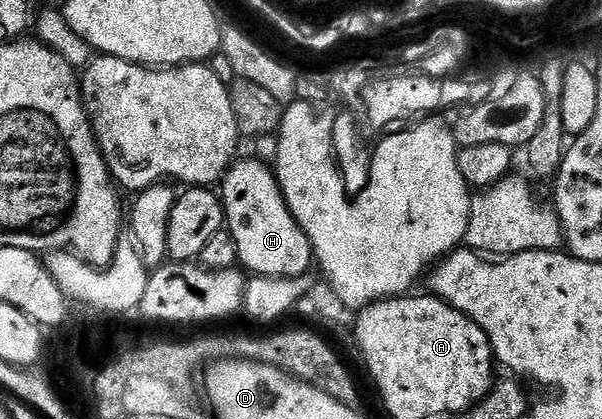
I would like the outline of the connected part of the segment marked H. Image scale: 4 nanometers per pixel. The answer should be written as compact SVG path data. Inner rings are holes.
M248 157L242 163L234 162L220 180L219 194L225 207L227 229L235 237L235 245L239 249L239 263L246 272L254 271L254 276L267 279L296 279L297 276L306 274L310 270L309 266L314 266L315 256L311 241L290 213L281 186L277 184L276 174L264 162L253 157Z

